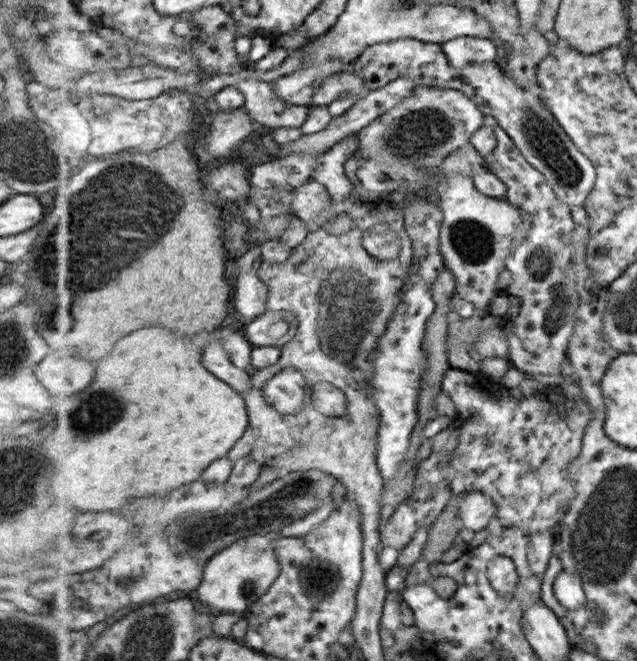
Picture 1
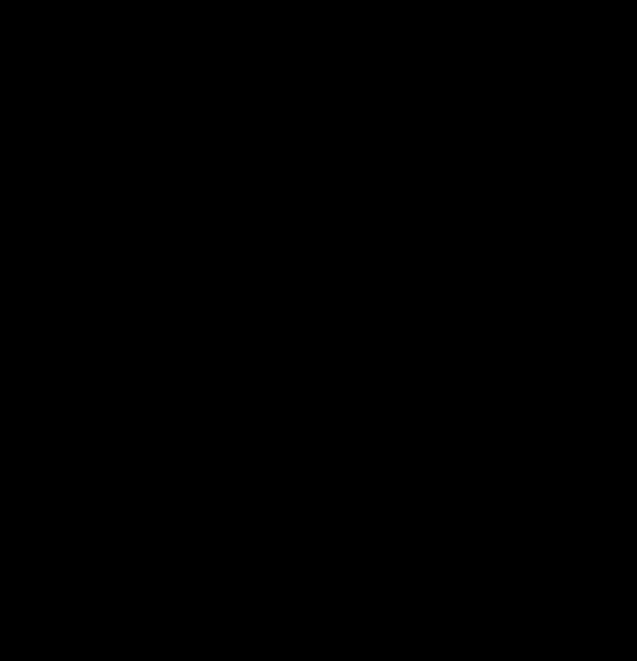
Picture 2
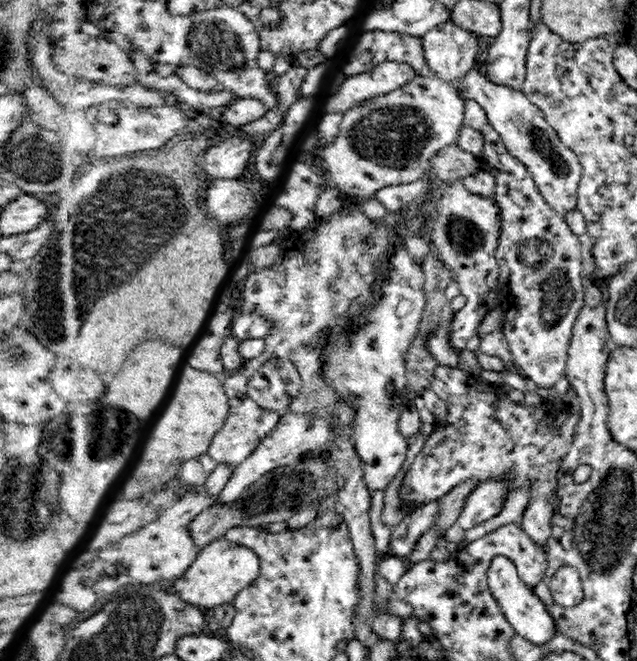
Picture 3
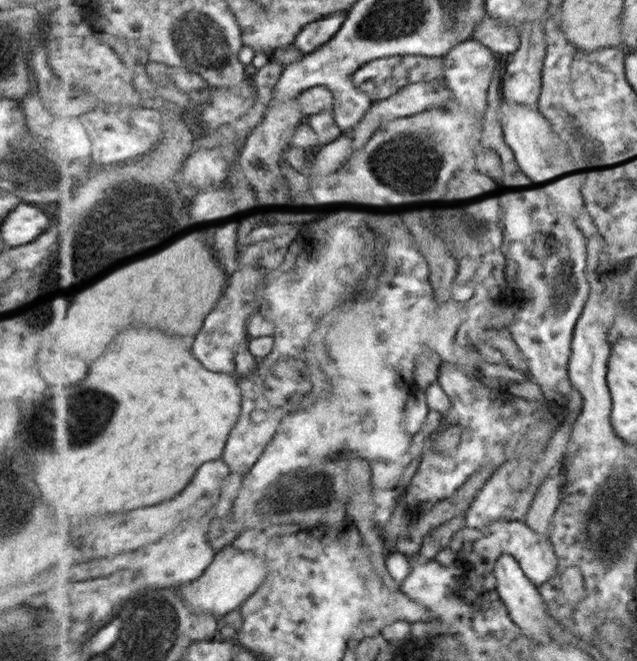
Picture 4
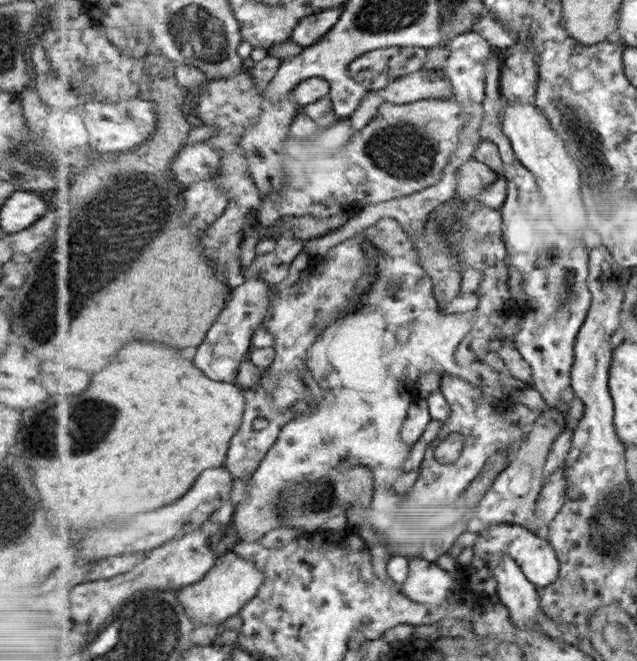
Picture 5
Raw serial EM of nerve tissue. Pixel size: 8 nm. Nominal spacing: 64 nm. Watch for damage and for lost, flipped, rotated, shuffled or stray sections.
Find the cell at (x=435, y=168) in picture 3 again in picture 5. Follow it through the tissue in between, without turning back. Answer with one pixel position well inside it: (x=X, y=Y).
(x=474, y=177)

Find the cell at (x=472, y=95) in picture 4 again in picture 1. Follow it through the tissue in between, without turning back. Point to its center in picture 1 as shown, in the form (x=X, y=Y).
(x=463, y=51)

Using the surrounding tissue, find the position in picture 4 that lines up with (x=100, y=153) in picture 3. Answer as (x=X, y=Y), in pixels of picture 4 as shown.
(x=96, y=160)

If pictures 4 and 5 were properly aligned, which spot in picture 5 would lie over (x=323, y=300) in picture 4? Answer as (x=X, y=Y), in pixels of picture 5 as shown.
(x=326, y=313)

